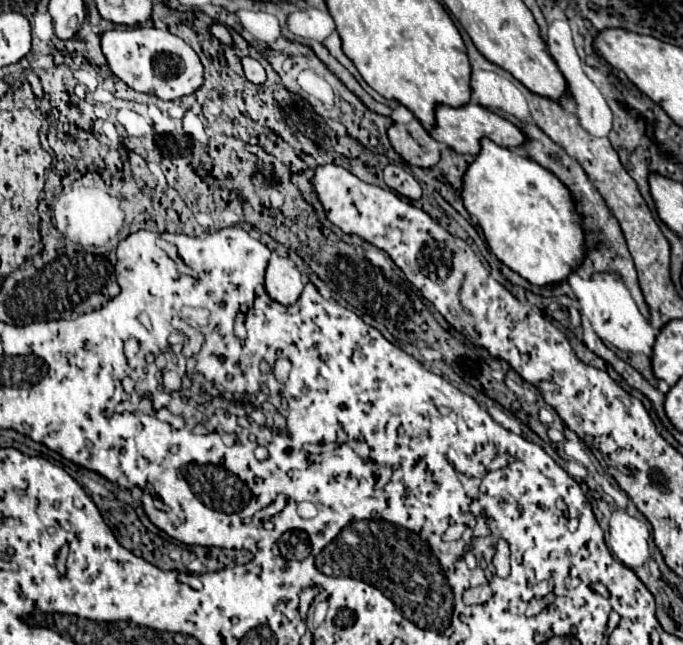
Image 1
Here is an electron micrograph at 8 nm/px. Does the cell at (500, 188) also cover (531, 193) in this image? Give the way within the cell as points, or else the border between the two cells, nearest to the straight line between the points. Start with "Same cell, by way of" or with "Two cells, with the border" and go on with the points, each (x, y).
Same cell, by way of (502, 186)

